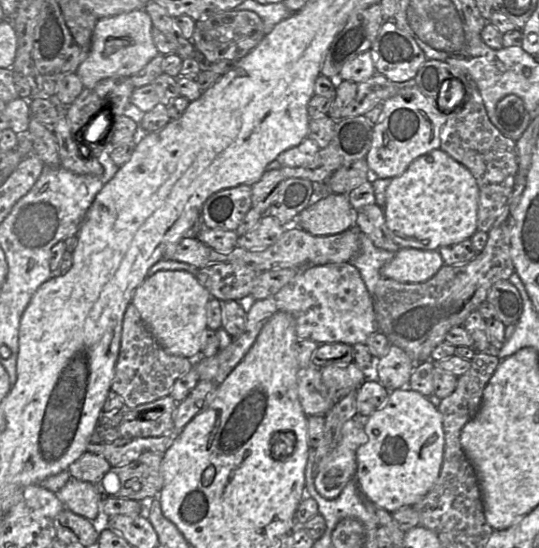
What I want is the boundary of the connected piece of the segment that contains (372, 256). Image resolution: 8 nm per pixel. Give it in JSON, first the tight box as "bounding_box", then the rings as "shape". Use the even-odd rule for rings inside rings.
{"bounding_box":[349,232,396,295],"shape":[[[358,232],[360,250],[349,262],[359,271],[370,295],[375,295],[376,286],[382,277],[381,268],[390,262],[396,253],[377,248],[362,232]]]}

